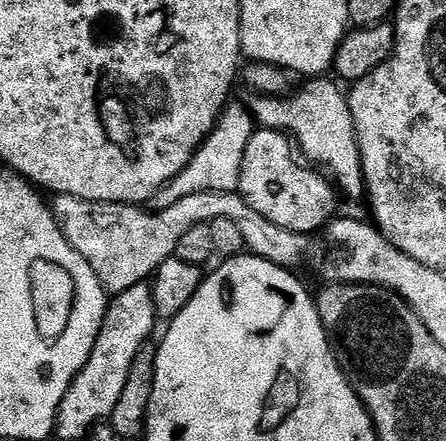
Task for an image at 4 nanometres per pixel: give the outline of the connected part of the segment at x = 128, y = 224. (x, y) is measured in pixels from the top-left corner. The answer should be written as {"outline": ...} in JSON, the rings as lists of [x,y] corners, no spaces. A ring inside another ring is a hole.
{"outline":[[[210,190],[184,194],[184,198],[177,199],[164,210],[147,210],[151,208],[129,202],[94,202],[64,197],[57,217],[71,247],[81,252],[99,283],[111,296],[125,292],[125,288],[133,288],[133,284],[147,282],[165,260],[175,257],[177,244],[181,244],[181,236],[185,236],[189,228],[207,224],[217,216],[225,216],[241,228],[247,250],[256,258],[268,258],[278,266],[295,268],[311,250],[312,235],[289,232],[289,228],[280,228],[273,224],[273,220],[265,220],[261,212],[249,208],[238,192]]]}

